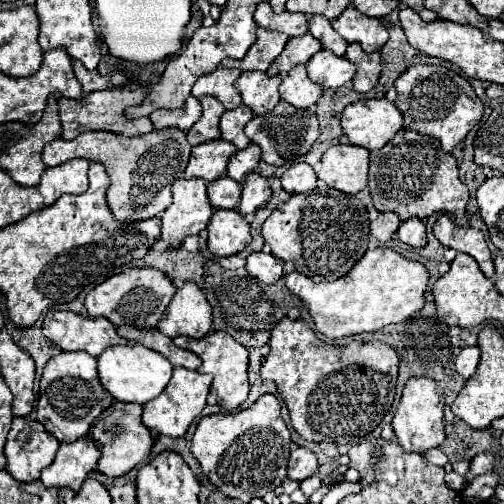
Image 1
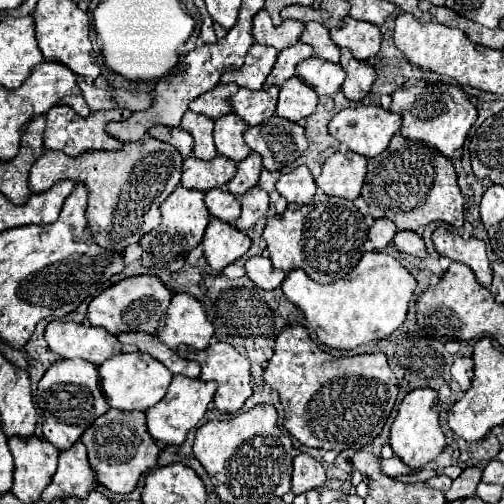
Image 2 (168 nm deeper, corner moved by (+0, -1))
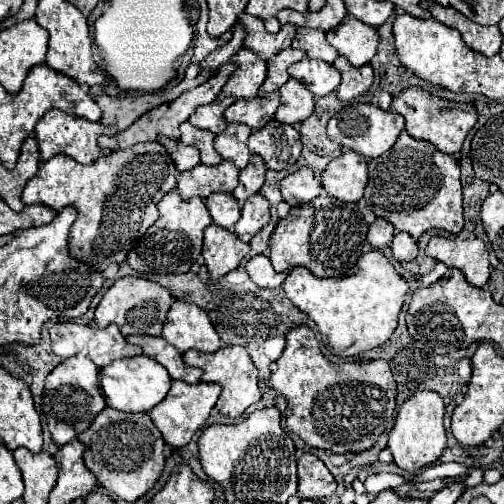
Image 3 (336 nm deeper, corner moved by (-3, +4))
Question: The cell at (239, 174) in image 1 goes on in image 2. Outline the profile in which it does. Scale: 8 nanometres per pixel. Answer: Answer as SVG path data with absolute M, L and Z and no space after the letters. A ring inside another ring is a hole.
M251 152L243 162L239 162L237 166L237 174L231 180L231 184L227 184L229 192L239 198L243 196L247 190L251 190L253 186L257 186L259 182L259 172L261 172L261 156L257 152Z

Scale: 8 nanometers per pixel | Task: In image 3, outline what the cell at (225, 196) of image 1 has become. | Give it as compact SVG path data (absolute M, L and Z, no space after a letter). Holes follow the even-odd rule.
M212 193L206 197L206 207L216 225L224 229L234 229L240 219L240 205L228 193Z

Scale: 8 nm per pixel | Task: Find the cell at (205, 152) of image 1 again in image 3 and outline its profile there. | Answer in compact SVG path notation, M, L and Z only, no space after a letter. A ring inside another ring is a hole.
M224 159L220 165L214 167L198 163L194 169L182 171L178 175L178 191L182 199L208 197L210 193L216 191L232 193L236 183L238 183L238 167L230 163L230 159Z

